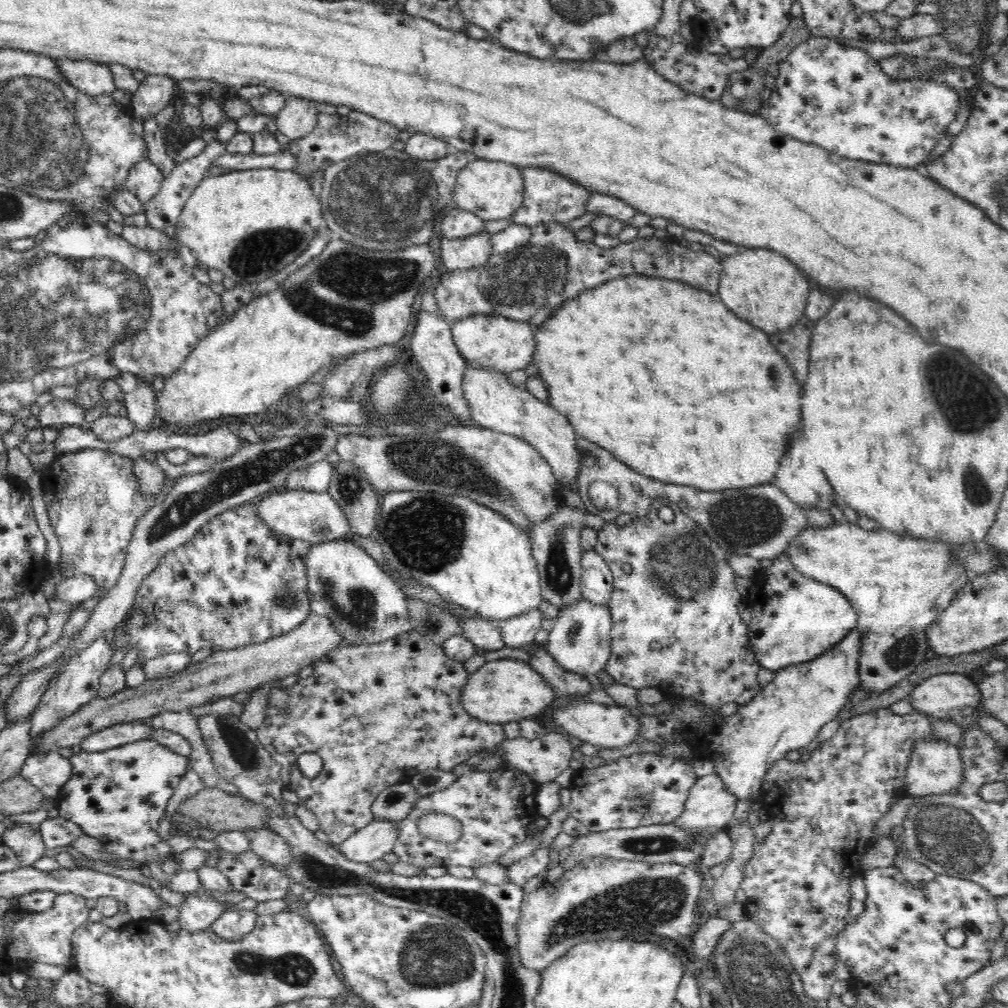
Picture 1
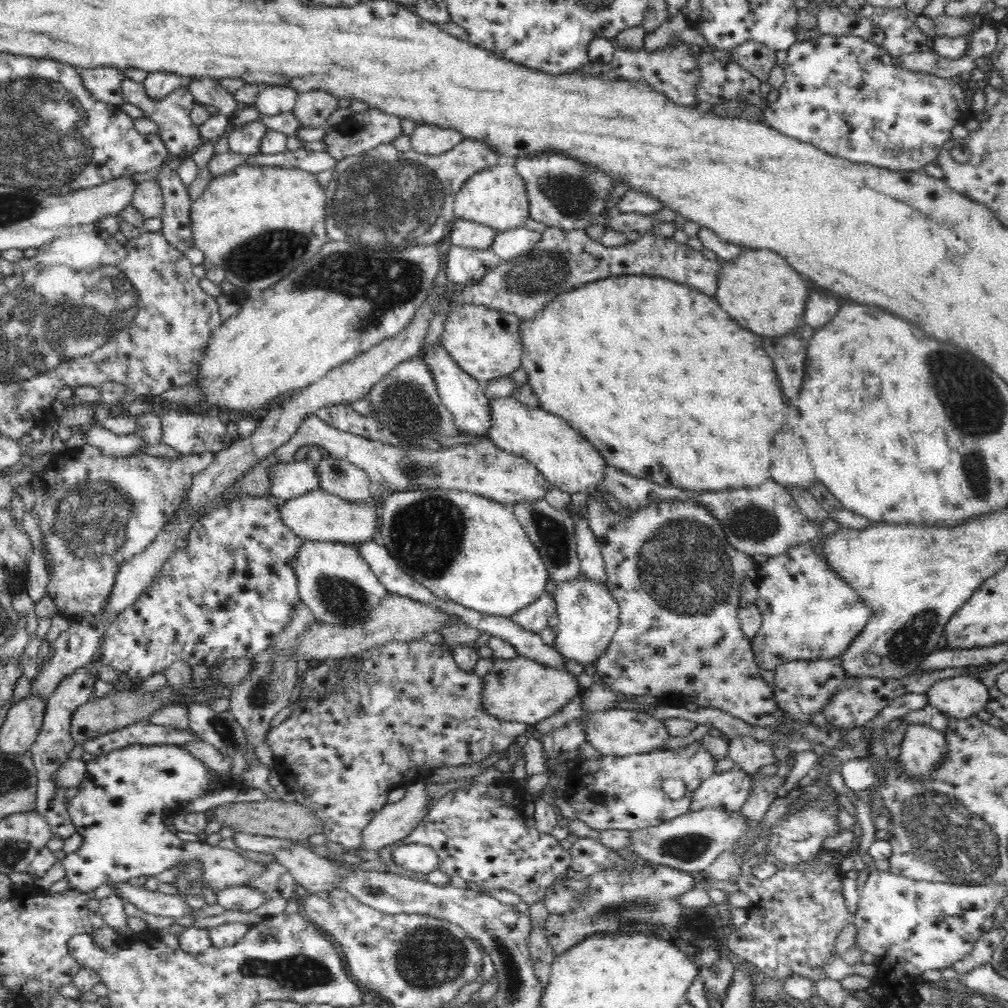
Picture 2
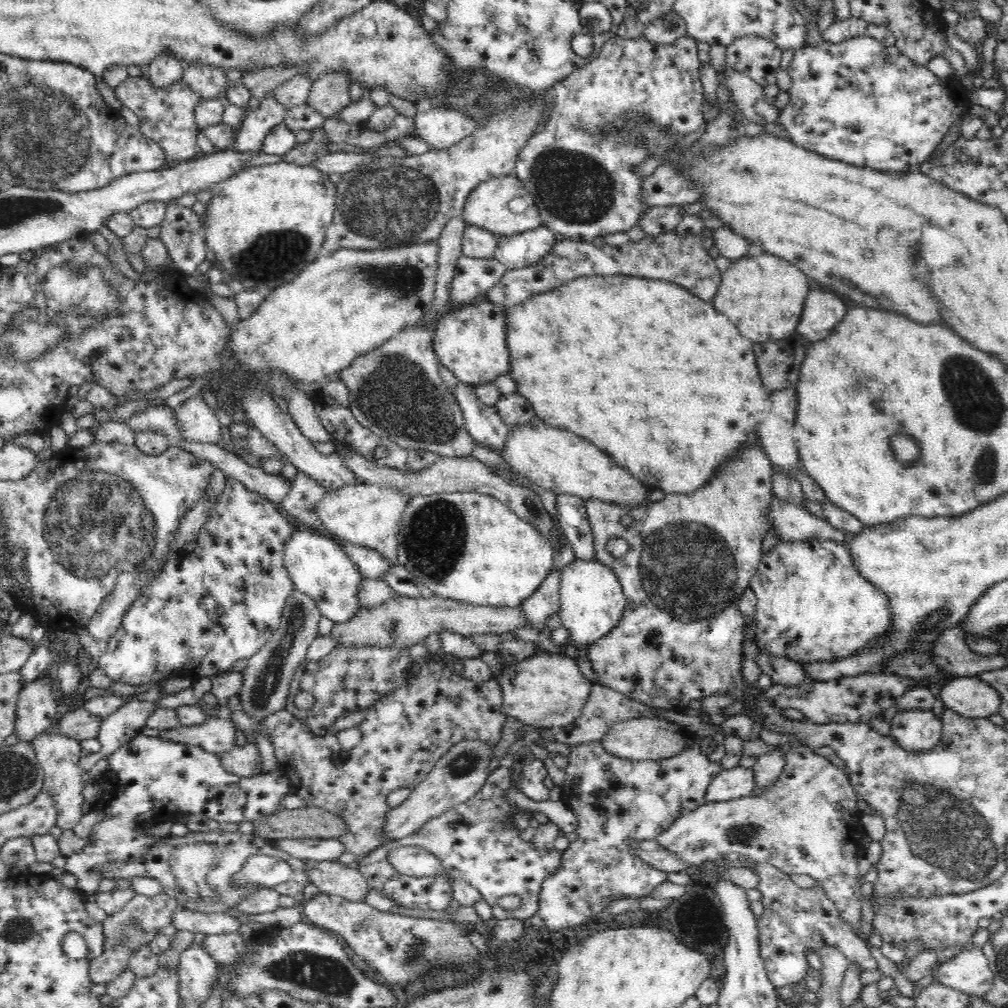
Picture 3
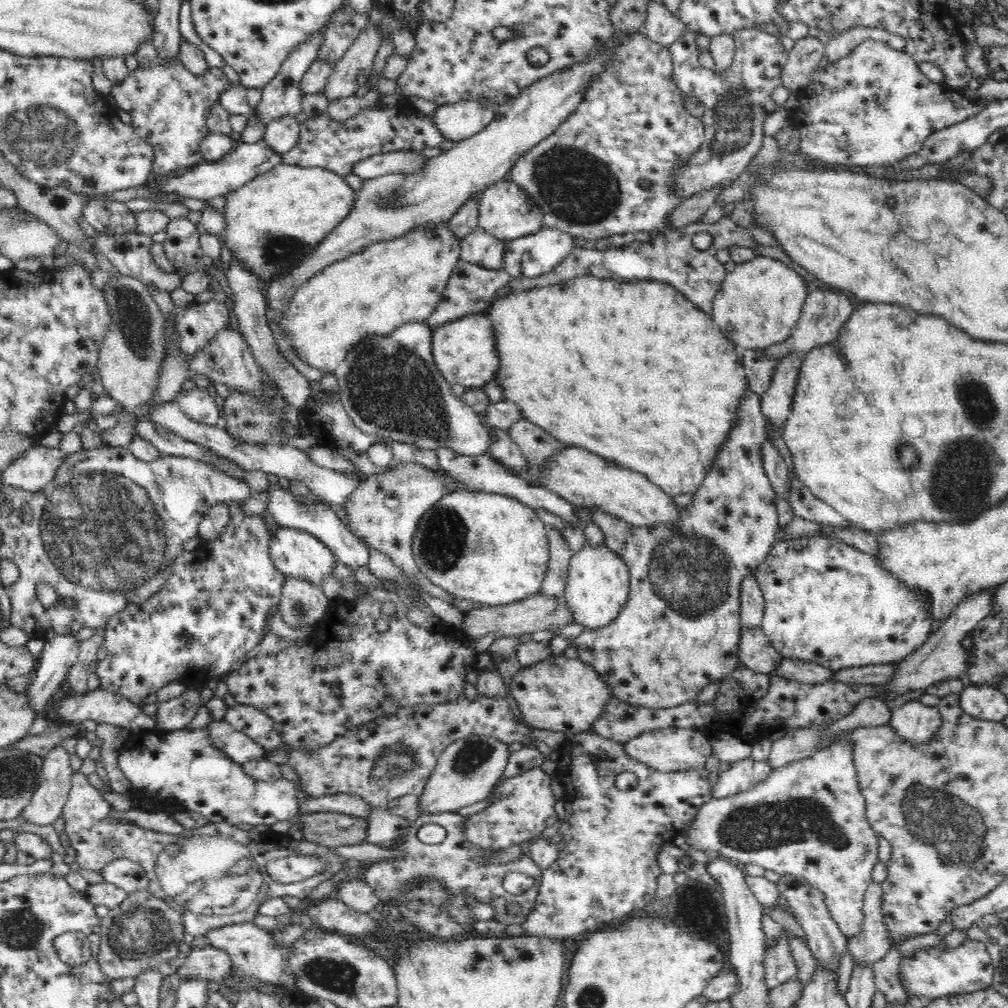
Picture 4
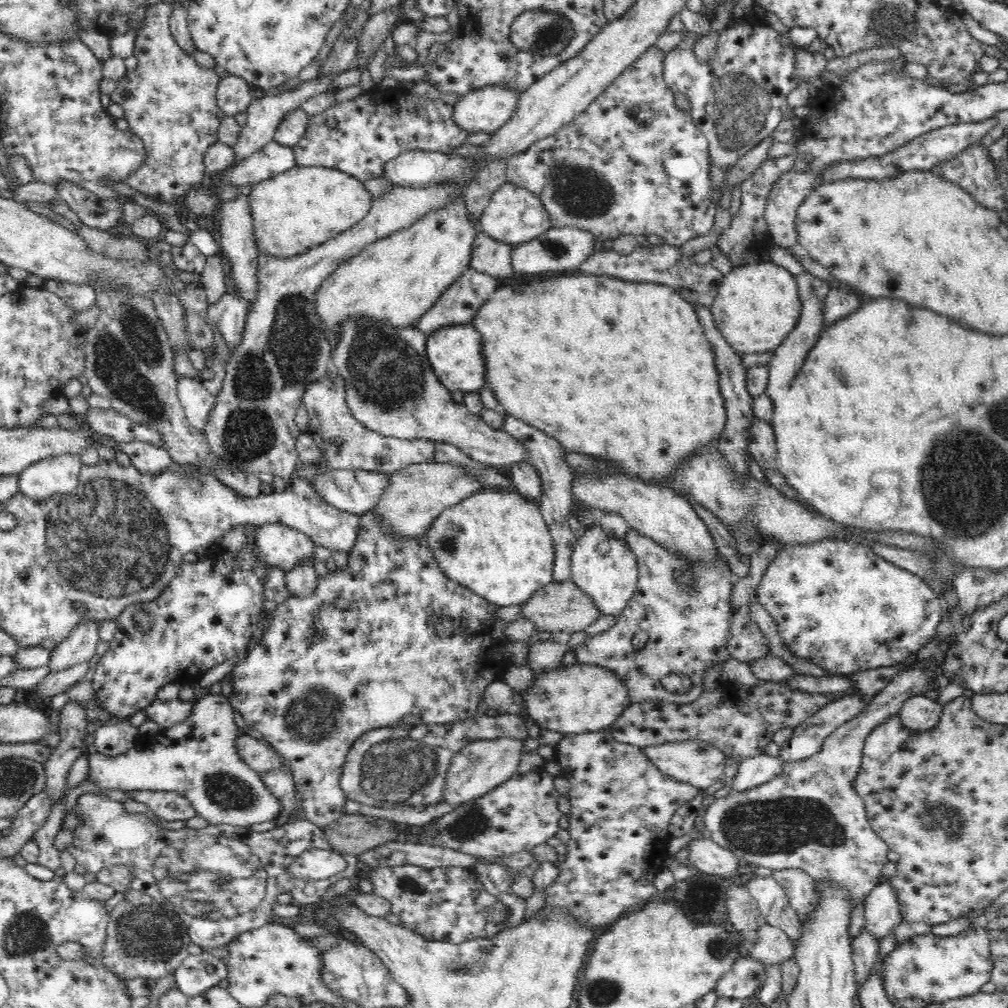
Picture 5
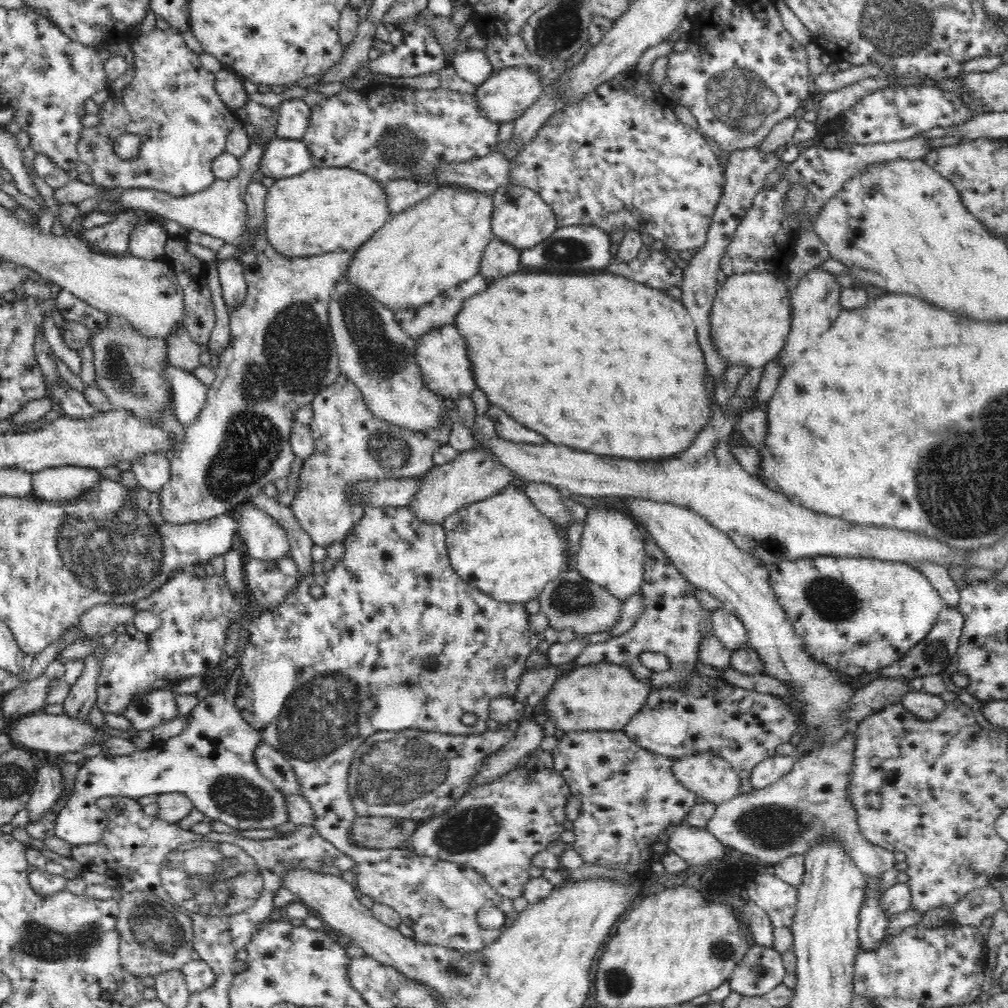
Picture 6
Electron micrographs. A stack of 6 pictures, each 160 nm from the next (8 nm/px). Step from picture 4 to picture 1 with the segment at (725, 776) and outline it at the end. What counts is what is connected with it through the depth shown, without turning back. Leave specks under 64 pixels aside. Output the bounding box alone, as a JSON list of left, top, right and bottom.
[673,772,738,844]

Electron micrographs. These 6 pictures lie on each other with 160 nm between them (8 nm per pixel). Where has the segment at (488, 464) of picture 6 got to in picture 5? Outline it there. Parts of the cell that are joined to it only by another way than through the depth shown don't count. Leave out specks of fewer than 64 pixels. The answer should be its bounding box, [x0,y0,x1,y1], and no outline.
[368,463,484,540]

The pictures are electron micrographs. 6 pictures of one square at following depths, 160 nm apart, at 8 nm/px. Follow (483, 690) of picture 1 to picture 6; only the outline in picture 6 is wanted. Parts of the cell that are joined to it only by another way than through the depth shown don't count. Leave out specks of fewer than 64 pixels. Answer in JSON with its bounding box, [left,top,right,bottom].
[538,663,650,732]

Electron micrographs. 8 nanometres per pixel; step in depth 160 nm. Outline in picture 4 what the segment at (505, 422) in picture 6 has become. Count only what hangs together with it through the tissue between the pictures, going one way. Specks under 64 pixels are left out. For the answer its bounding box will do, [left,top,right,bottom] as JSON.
[507,419,574,600]

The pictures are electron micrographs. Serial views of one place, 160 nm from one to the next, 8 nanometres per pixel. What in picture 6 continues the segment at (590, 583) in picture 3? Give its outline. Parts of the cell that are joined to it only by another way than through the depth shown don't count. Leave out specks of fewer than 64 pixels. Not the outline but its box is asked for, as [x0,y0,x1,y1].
[576,508,646,602]

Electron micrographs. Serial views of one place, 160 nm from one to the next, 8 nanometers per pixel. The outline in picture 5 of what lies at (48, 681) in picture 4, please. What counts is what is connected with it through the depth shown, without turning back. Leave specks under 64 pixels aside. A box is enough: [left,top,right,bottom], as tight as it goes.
[49,621,99,674]

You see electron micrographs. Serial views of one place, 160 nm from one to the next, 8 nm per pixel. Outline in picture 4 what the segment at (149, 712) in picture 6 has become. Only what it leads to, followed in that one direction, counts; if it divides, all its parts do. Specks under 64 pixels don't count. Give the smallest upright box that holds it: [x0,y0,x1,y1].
[156,688,203,732]

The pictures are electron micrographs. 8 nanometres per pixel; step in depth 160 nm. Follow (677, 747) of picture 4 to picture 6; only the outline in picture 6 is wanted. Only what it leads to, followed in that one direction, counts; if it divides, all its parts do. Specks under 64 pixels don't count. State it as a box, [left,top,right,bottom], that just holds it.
[671,751,740,805]

